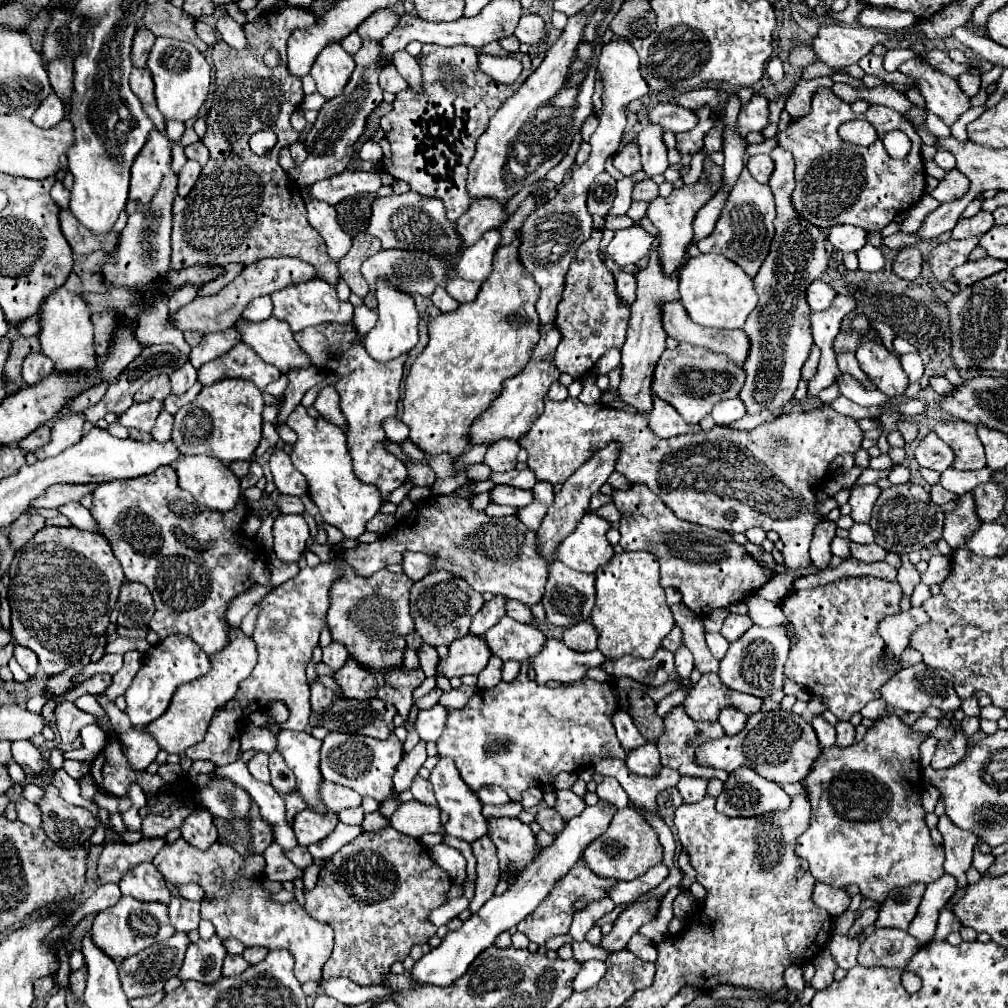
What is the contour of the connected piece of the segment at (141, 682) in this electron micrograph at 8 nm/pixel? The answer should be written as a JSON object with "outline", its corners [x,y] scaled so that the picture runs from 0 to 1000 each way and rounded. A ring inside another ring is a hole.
{"outline":[[[170,629],[164,635],[156,637],[144,647],[142,659],[138,667],[134,669],[130,681],[124,687],[126,694],[126,710],[132,720],[146,720],[148,716],[156,714],[168,700],[170,690],[180,679],[186,679],[189,675],[195,675],[197,671],[203,671],[209,663],[207,651],[188,633],[182,629]]]}

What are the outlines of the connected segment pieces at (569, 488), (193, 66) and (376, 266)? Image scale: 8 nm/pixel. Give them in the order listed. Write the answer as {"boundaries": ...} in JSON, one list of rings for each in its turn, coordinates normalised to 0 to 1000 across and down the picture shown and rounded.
{"boundaries":[[[[606,437],[606,440],[594,448],[590,448],[586,452],[586,456],[582,456],[572,468],[566,470],[566,474],[563,474],[563,478],[559,480],[557,488],[551,490],[551,498],[545,504],[537,524],[533,526],[533,534],[535,534],[535,548],[539,550],[541,556],[549,556],[549,548],[551,542],[559,536],[559,532],[564,532],[566,526],[570,526],[570,520],[578,514],[578,510],[584,506],[584,494],[588,488],[592,488],[604,474],[604,470],[610,466],[610,456],[614,454],[614,440],[610,440],[610,437]]],[[[156,38],[152,50],[148,52],[146,67],[152,73],[154,97],[162,115],[166,119],[180,119],[180,121],[193,117],[205,97],[209,83],[209,65],[205,63],[203,56],[188,42],[172,38]]],[[[376,248],[372,254],[368,254],[368,256],[364,256],[364,258],[360,260],[358,268],[360,268],[362,278],[364,278],[366,284],[368,284],[368,290],[362,294],[362,304],[368,306],[368,308],[372,308],[372,306],[374,306],[372,284],[370,284],[372,276],[376,276],[376,274],[382,272],[382,274],[390,280],[392,286],[396,286],[396,288],[400,288],[400,290],[404,290],[404,292],[428,294],[430,288],[432,288],[432,284],[438,282],[438,280],[441,278],[445,266],[443,266],[443,262],[441,262],[439,258],[436,258],[436,256],[426,256],[426,254],[420,252],[420,250],[406,250],[406,248]]]]}

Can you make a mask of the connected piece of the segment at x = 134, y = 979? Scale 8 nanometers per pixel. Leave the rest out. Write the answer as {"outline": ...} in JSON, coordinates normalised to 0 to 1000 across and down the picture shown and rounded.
{"outline":[[[174,925],[168,933],[152,937],[148,940],[144,940],[142,944],[130,948],[128,952],[122,952],[120,954],[120,976],[122,976],[124,988],[130,992],[130,990],[148,988],[148,986],[154,986],[158,982],[162,982],[162,976],[170,968],[176,968],[176,964],[182,956],[182,948],[184,948],[186,938],[188,938],[186,927],[184,925]]]}

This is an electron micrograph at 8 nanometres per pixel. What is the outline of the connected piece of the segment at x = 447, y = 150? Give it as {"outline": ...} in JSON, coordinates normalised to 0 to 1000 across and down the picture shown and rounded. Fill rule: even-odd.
{"outline":[[[487,42],[479,48],[469,46],[449,46],[439,48],[434,44],[422,44],[414,56],[422,91],[418,95],[402,89],[402,99],[410,103],[410,115],[380,115],[378,127],[388,143],[390,165],[384,169],[388,175],[406,181],[408,188],[420,194],[438,196],[443,206],[443,216],[453,218],[467,204],[467,194],[463,194],[463,163],[471,153],[471,141],[481,131],[487,115],[497,107],[497,103],[521,81],[527,73],[525,56],[511,52],[509,56],[517,60],[519,71],[511,83],[497,83],[477,71],[475,56],[505,56],[495,42]]]}

